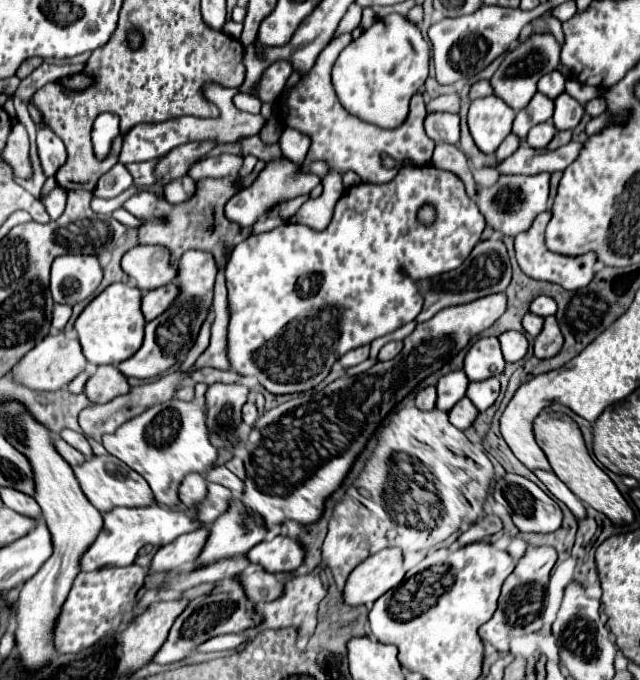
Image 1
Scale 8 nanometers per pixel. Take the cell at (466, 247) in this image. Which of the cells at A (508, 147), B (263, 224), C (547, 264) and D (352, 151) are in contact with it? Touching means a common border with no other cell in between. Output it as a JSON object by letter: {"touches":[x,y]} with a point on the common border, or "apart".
{"A":"apart","B":{"touches":[270,229]},"C":"apart","D":{"touches":[328,221]}}

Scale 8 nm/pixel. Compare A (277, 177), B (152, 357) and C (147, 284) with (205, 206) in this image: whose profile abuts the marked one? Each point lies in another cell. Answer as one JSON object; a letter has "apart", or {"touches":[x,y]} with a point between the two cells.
{"A":{"touches":[224,213]},"B":{"touches":[201,249]},"C":{"touches":[161,245]}}

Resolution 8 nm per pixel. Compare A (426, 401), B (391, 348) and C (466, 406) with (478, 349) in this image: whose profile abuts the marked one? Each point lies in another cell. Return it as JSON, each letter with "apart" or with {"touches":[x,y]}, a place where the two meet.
{"A":"apart","B":"apart","C":"apart"}

